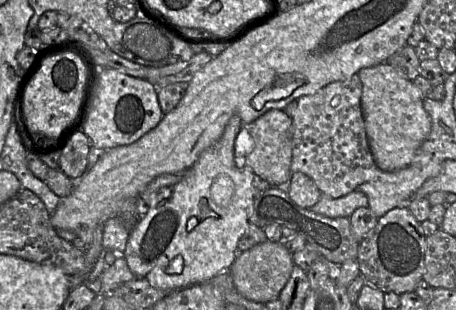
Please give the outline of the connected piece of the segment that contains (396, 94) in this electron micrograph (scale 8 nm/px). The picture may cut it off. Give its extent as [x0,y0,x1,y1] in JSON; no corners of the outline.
[361,63,431,172]

